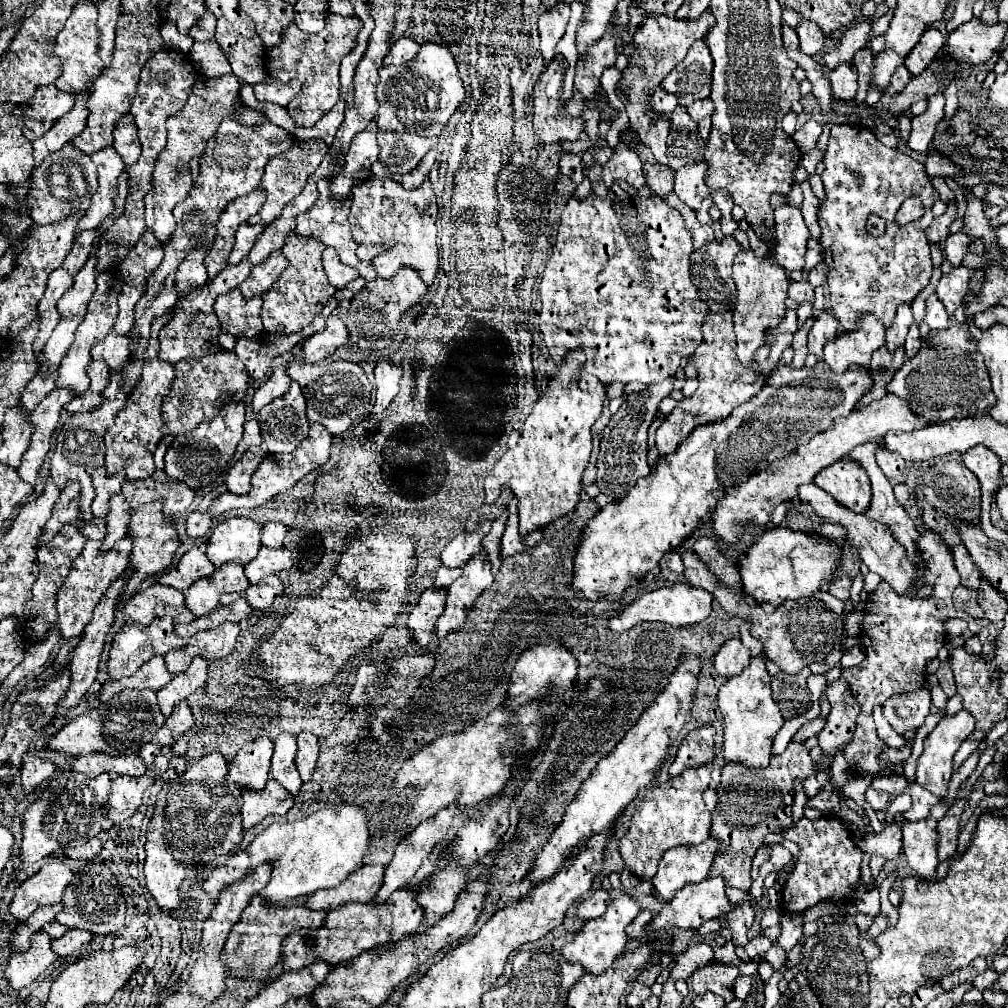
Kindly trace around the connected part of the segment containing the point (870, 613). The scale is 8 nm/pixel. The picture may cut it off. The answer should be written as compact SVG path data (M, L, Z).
M925 530L917 538L917 550L921 556L921 578L925 584L933 586L933 596L929 598L919 598L915 592L908 592L907 598L897 600L897 592L887 582L882 581L877 588L871 592L869 600L863 606L863 626L861 626L861 644L865 650L865 660L853 668L843 670L843 678L849 682L849 688L857 702L861 704L861 714L857 716L857 726L853 740L847 744L843 750L843 756L847 764L857 772L857 774L877 774L885 764L881 764L877 758L883 752L885 744L877 738L877 728L873 724L873 706L883 704L887 698L901 694L901 692L911 692L917 688L923 688L925 684L925 664L933 658L937 658L939 648L943 646L945 640L945 620L959 617L967 620L968 628L973 634L978 635L981 628L990 624L986 618L973 618L963 611L958 611L951 600L953 590L959 586L961 578L959 572L953 564L953 554L951 548L945 544L945 540L933 532Z

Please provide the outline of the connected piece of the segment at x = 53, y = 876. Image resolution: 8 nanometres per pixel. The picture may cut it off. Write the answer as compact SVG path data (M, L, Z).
M62 861L45 864L35 876L27 878L15 892L9 912L17 920L25 920L39 906L61 904L65 886L71 882L73 874L69 865Z

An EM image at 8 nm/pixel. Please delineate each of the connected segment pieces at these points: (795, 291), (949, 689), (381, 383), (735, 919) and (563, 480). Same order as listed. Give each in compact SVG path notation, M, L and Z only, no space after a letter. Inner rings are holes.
M801 280L801 282L791 282L791 286L789 286L789 298L793 298L797 304L801 304L801 302L805 302L805 300L813 302L813 300L815 300L815 296L813 296L813 286L811 286L809 282L805 282L805 280Z
M941 662L941 666L939 666L939 670L937 670L935 676L937 676L943 692L947 696L953 696L955 694L955 682L953 682L953 674L951 674L951 668L949 668L947 662Z
M379 358L375 366L376 400L372 413L383 412L400 388L403 371L391 358Z
M750 902L739 904L737 910L733 910L723 916L725 928L731 930L731 942L734 946L745 946L747 944L747 933L751 928L755 918L755 911Z
M581 350L569 352L559 364L559 376L549 380L547 388L523 424L521 440L515 450L501 456L495 464L497 472L489 472L485 492L481 492L481 506L493 504L501 488L511 488L519 500L519 534L525 538L537 528L545 528L557 518L573 512L581 492L581 476L591 454L591 426L601 416L605 386L603 382L581 372L585 354Z

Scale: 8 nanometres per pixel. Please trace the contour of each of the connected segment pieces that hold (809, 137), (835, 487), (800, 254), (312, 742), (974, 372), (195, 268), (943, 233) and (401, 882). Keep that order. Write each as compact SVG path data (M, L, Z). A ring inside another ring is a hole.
M813 120L813 122L805 122L791 138L795 140L795 144L799 146L801 152L809 152L809 150L817 148L817 140L819 140L821 132L823 132L823 126Z
M849 458L839 460L833 468L823 468L819 476L815 476L815 484L851 512L865 514L871 504L867 473Z
M777 208L775 210L775 240L769 244L767 240L751 242L753 252L757 256L773 256L781 268L787 272L803 270L805 266L805 244L809 240L809 228L803 222L799 208Z
M301 732L297 734L297 740L299 740L297 770L301 774L301 780L309 782L317 764L317 756L319 756L319 738L313 736L311 732Z
M923 346L913 358L905 360L885 388L889 394L909 400L913 412L917 412L917 416L925 416L925 420L931 424L957 416L989 414L989 408L993 408L995 402L983 356L977 350L961 352L959 348Z
M197 246L193 248L193 252L189 252L189 256L179 264L177 268L177 276L175 276L175 286L177 292L191 292L195 286L201 286L207 282L207 268L205 268L205 252L211 246Z
M951 202L945 210L943 216L937 216L933 218L933 222L929 224L929 228L925 230L925 236L929 240L941 240L941 238L947 238L949 236L949 224L955 220L955 202Z
M451 806L451 808L447 808L447 810L441 810L441 812L437 812L437 816L433 816L433 818L429 818L429 820L421 822L409 836L405 836L405 838L397 844L395 856L393 856L391 864L385 868L385 876L383 876L381 890L377 892L377 896L375 896L375 900L373 900L375 904L383 904L395 890L405 888L405 886L411 882L411 878L415 876L415 872L417 872L419 866L423 864L423 860L431 854L431 850L433 850L439 842L443 842L447 830L451 828L451 822L453 822L453 818L455 818L457 814L459 814L459 808L457 808L457 806Z

